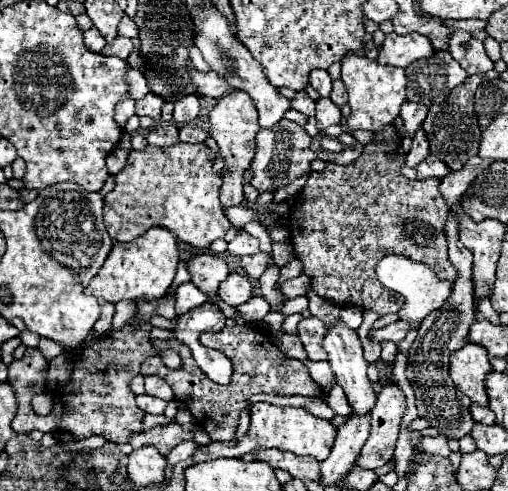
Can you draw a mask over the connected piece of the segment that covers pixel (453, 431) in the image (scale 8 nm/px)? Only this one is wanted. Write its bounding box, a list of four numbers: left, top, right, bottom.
[407,218,475,438]

